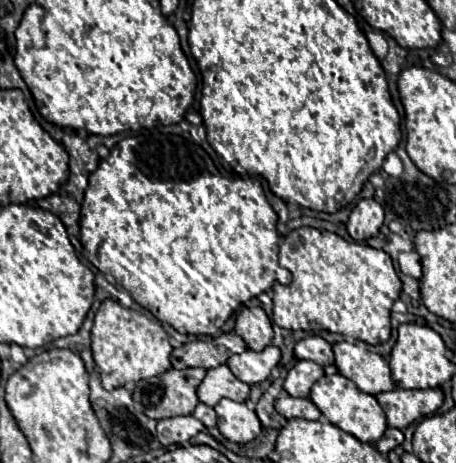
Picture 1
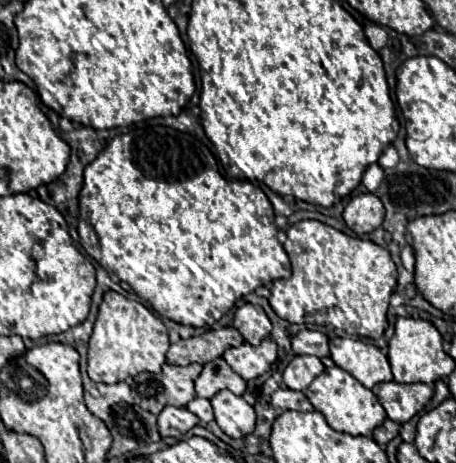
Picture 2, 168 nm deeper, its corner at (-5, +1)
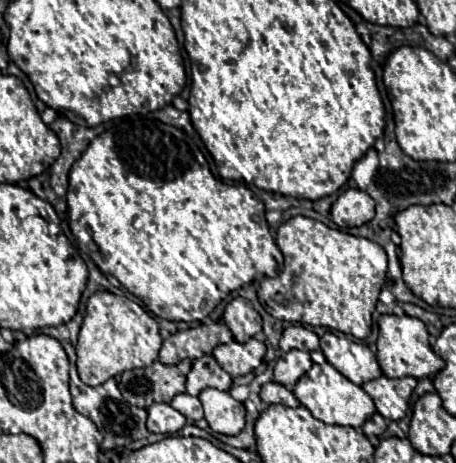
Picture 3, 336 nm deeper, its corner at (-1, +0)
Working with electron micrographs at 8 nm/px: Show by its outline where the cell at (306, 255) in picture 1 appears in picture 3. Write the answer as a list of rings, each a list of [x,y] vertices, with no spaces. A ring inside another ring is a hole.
[[[304,216],[282,222],[276,230],[276,244],[284,254],[284,270],[276,278],[262,280],[258,298],[264,310],[286,322],[326,326],[360,340],[366,338],[388,272],[384,248]]]

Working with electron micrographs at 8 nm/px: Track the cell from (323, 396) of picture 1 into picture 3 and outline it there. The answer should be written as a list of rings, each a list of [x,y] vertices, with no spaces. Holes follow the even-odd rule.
[[[314,364],[294,386],[294,394],[300,400],[302,406],[306,406],[314,418],[322,420],[324,424],[336,424],[336,426],[350,426],[360,428],[374,412],[376,406],[372,398],[362,390],[362,386],[350,382],[346,376],[342,376],[334,366],[326,364]]]

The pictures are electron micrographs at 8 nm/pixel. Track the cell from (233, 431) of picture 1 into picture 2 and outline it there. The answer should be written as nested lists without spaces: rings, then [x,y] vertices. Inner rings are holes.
[[[218,391],[218,395],[214,395],[210,403],[214,407],[216,423],[226,435],[240,439],[254,431],[256,425],[254,407],[248,405],[242,397],[230,391]]]

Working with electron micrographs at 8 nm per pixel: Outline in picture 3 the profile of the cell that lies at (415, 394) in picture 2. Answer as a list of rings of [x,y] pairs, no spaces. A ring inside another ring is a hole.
[[[380,376],[376,380],[362,384],[362,388],[374,400],[378,414],[382,414],[386,420],[402,420],[406,416],[408,402],[416,384],[418,380],[414,378],[392,380],[392,378]]]

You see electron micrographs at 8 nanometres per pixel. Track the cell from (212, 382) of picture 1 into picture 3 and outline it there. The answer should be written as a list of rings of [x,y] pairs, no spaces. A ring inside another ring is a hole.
[[[202,356],[192,362],[192,370],[186,378],[186,392],[190,396],[198,396],[204,388],[230,390],[230,386],[230,374],[214,360],[214,356]]]

